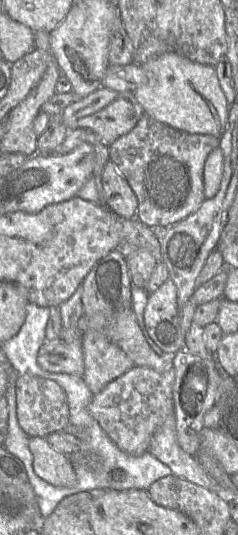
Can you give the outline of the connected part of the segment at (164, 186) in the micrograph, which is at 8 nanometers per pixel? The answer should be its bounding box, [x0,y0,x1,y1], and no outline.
[109,114,220,227]

